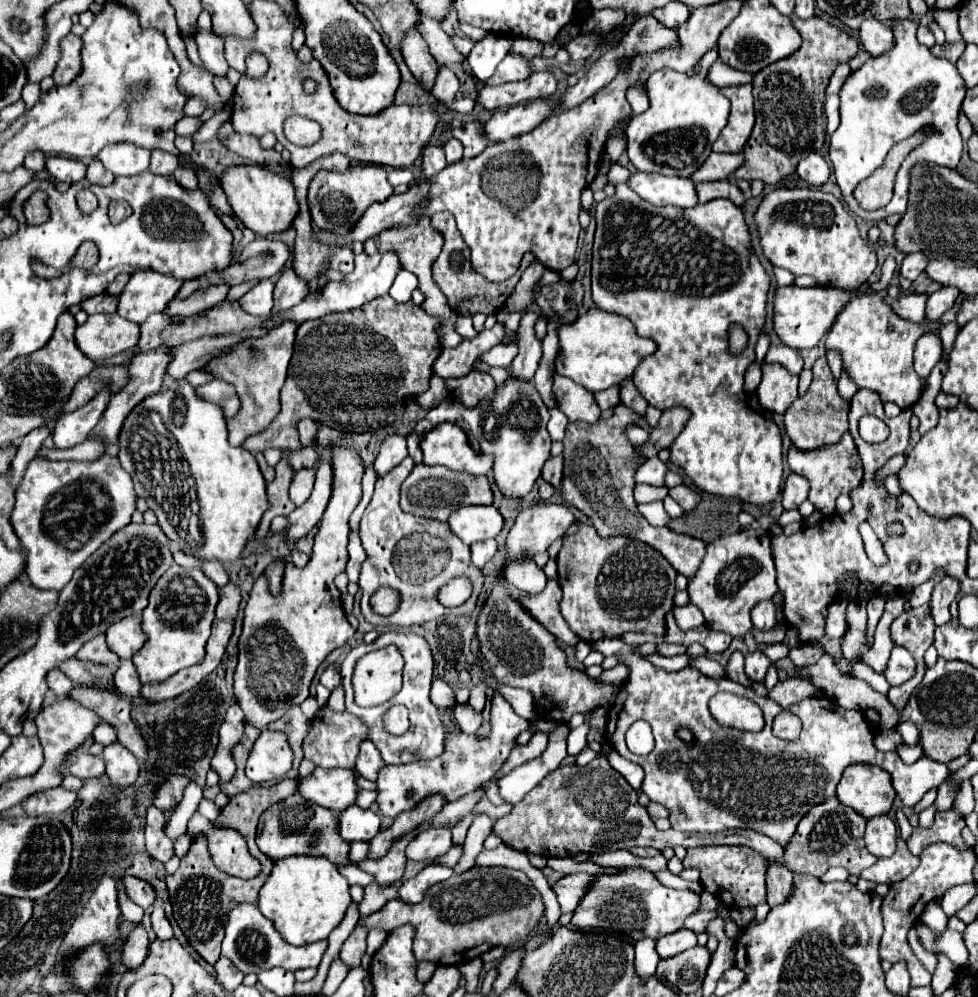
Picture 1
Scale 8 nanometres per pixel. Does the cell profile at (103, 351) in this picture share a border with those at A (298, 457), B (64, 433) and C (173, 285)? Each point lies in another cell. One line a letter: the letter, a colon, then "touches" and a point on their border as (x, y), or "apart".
A: apart
B: apart
C: touches (127, 318)

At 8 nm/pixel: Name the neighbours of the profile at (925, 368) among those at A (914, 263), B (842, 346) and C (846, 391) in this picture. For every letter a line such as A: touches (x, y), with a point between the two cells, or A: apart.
A: apart
B: touches (913, 354)
C: apart

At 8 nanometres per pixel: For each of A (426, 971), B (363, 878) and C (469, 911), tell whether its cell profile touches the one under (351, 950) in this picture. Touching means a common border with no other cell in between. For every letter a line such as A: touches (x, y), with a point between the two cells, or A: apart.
A: apart
B: apart
C: touches (363, 927)

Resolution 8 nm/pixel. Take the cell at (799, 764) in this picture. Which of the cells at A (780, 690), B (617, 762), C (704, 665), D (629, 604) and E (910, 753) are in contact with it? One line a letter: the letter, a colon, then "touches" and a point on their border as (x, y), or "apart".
A: touches (775, 701)
B: touches (632, 762)
C: touches (704, 673)
D: touches (606, 638)
E: touches (903, 760)

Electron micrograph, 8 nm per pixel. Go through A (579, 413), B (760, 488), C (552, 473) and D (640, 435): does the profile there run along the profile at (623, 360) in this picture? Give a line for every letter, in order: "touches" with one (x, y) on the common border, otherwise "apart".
A: touches (575, 382)
B: touches (636, 334)
C: apart
D: apart

